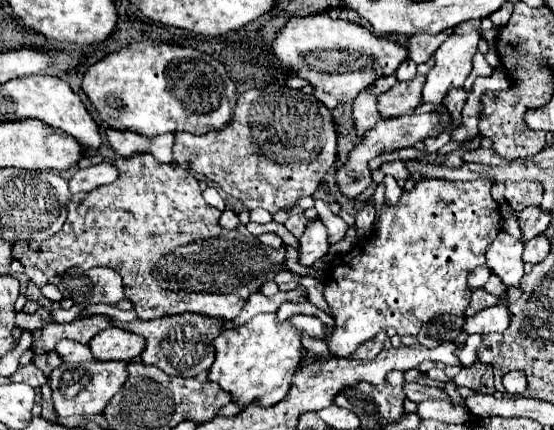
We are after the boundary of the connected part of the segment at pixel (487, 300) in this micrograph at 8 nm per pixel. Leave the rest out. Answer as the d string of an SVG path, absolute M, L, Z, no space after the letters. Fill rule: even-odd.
M478 289L472 293L472 301L470 301L470 307L466 309L466 317L472 317L474 313L486 309L486 307L492 307L498 303L498 297L496 295L490 295L486 293L484 289Z

